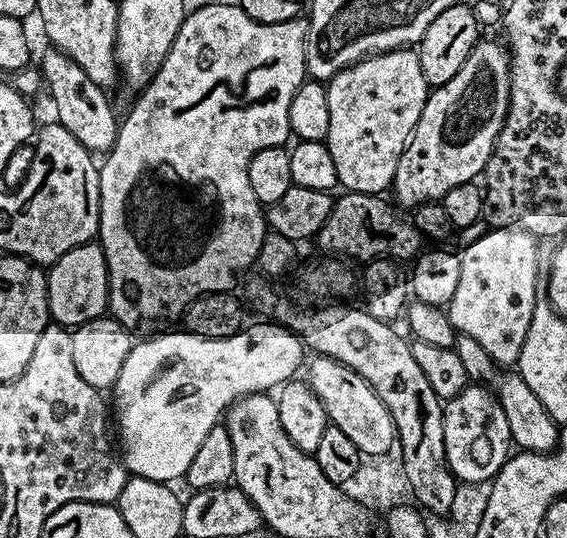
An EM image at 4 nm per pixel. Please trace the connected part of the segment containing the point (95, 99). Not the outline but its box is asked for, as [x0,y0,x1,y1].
[38,50,118,152]

